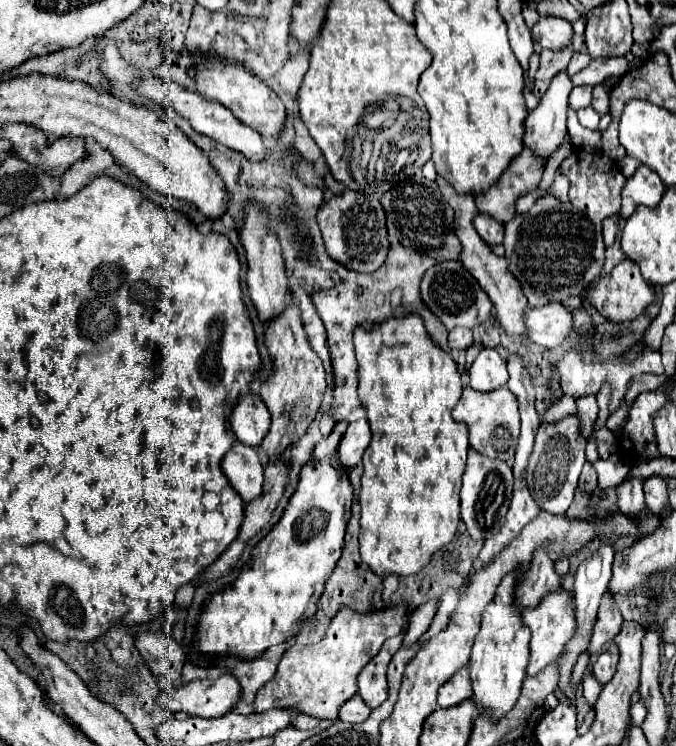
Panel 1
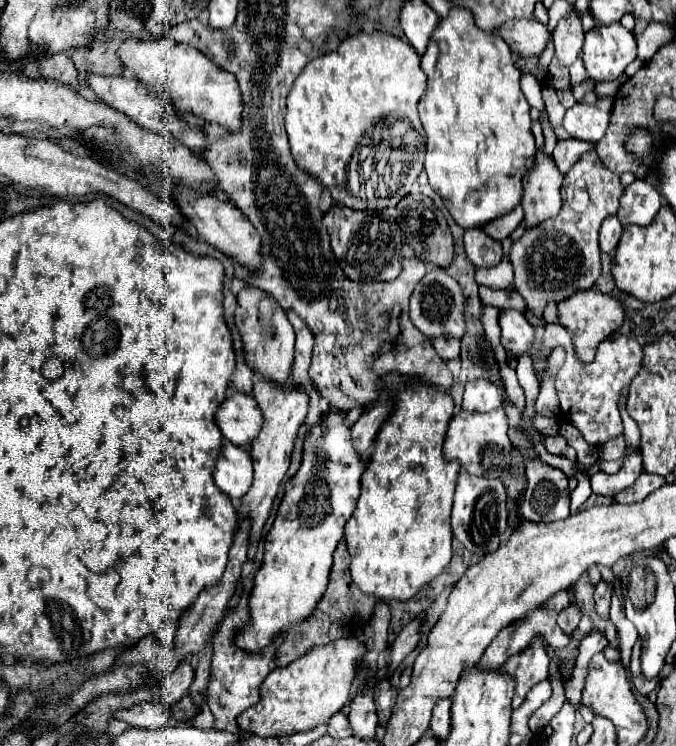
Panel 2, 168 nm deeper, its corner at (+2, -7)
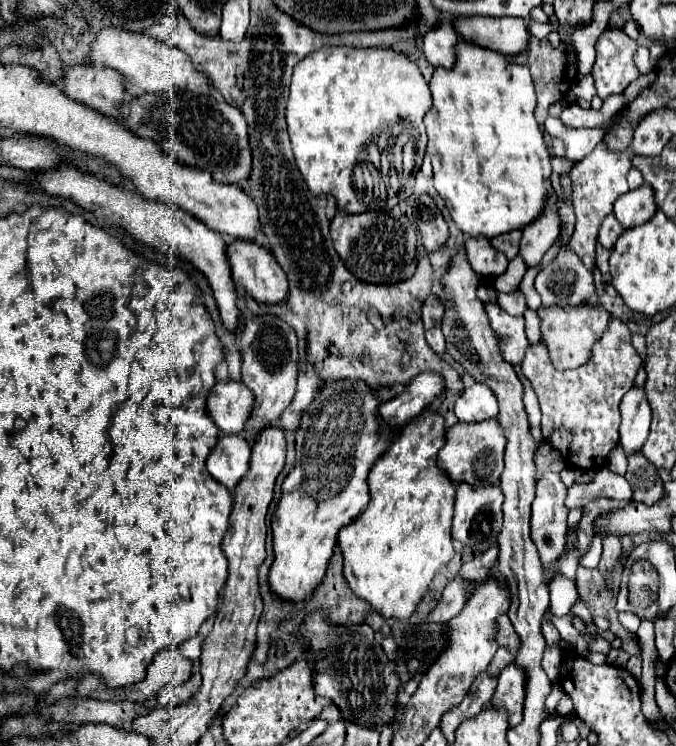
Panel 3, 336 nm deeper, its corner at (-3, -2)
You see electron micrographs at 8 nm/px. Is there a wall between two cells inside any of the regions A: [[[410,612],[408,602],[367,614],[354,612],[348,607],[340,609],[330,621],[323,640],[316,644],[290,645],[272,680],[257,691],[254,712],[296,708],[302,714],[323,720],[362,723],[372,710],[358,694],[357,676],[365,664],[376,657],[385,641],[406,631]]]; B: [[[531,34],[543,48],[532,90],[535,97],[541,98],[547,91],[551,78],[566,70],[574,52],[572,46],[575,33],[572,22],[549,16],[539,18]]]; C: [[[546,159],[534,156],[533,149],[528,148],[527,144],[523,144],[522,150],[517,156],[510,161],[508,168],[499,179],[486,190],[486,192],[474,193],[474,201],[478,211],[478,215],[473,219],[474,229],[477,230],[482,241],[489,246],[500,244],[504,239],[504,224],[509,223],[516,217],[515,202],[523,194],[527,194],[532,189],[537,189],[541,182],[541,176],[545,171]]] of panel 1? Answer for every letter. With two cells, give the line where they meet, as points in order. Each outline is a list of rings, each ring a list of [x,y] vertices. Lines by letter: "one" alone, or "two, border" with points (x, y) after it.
A: two, border (357, 694), (349, 698), (340, 707), (337, 713), (338, 719)
B: two, border (543, 48), (553, 50), (566, 47), (571, 48)
C: two, border (479, 212), (484, 212), (503, 224)

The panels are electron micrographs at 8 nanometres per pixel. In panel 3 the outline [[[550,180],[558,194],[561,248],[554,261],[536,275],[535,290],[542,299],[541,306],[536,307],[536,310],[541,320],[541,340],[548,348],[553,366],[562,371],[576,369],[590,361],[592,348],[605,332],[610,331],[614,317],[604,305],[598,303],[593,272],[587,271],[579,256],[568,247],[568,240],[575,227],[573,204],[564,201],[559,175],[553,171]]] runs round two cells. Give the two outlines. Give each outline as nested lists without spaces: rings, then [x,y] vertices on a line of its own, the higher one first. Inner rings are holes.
[[[551,173],[550,184],[558,194],[558,207],[559,207],[559,219],[561,222],[561,234],[559,239],[561,240],[561,248],[558,255],[556,255],[554,261],[549,263],[536,275],[535,290],[540,294],[541,306],[560,306],[567,307],[573,304],[597,304],[599,297],[593,281],[593,272],[587,271],[584,264],[581,263],[579,256],[569,249],[568,240],[572,236],[572,232],[575,227],[575,213],[573,211],[572,202],[565,202],[563,198],[563,190],[560,184],[559,175]]]
[[[573,304],[567,307],[536,307],[541,320],[541,340],[549,351],[553,366],[562,370],[581,367],[590,361],[592,348],[600,341],[605,332],[610,331],[614,317],[602,304]]]

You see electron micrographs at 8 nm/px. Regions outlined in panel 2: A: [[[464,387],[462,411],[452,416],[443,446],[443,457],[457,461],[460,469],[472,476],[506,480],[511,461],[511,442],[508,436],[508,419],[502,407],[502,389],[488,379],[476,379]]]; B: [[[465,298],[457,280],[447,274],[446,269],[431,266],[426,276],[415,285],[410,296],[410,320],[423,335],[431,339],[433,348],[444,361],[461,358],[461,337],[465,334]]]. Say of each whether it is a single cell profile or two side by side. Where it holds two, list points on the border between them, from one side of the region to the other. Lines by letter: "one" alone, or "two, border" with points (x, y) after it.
A: two, border (501, 407), (486, 412), (462, 411)
B: two, border (431, 339), (435, 336), (459, 339)

